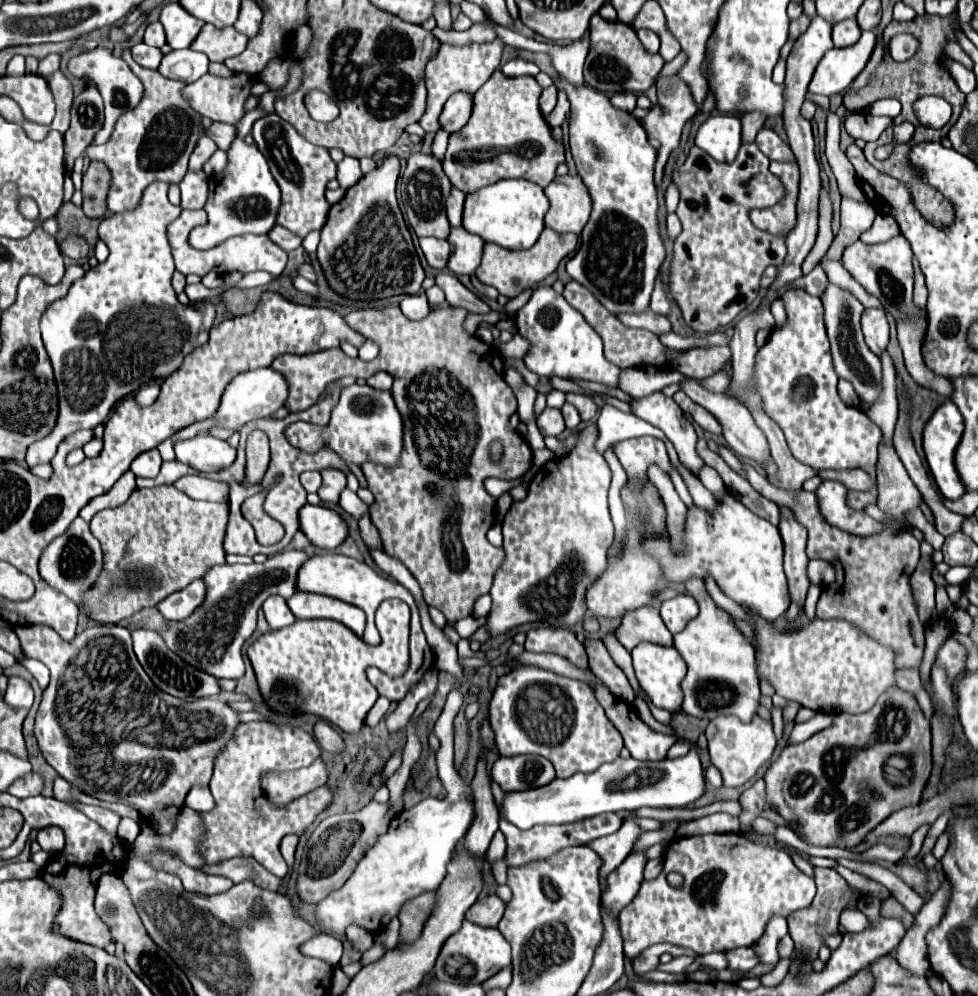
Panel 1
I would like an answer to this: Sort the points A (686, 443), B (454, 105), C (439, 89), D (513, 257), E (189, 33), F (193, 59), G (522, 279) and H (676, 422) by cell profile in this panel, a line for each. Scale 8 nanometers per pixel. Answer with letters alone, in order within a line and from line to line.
A H
B
C
D G
E
F

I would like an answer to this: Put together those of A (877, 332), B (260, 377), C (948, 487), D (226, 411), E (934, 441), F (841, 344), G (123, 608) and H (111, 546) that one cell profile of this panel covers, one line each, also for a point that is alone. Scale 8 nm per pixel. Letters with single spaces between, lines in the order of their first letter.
A
B D
C E
F
G H

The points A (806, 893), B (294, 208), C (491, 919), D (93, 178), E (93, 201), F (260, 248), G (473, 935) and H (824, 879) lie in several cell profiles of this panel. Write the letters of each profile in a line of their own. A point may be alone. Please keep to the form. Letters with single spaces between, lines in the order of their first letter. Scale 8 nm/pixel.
A
B
C
D E
F
G
H

